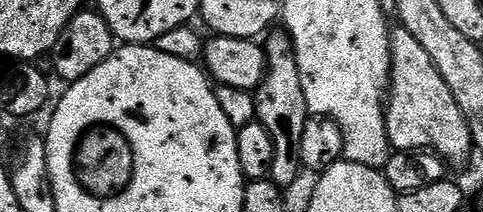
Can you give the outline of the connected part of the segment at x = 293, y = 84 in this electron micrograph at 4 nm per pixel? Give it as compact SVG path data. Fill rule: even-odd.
M284 33L271 35L269 34L262 43L264 55L268 58L268 72L264 74L264 80L254 92L256 118L273 141L271 182L281 189L288 189L288 186L302 174L302 133L306 130L310 116L306 105L306 93L302 93L302 77L298 73L298 61L292 40Z

